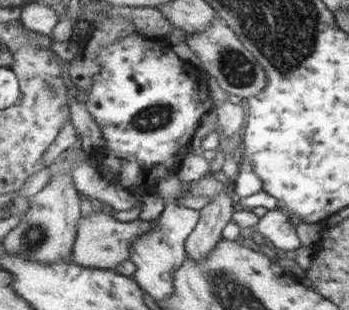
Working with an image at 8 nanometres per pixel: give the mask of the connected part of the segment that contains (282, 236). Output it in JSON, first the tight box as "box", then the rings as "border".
{"box":[254,210,301,252],"border":[[[268,210],[254,229],[277,252],[294,251],[301,247],[297,229],[289,220],[287,212],[285,214],[285,210]]]}

